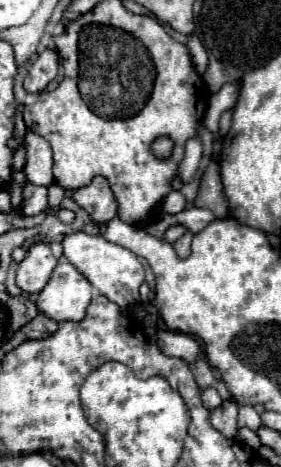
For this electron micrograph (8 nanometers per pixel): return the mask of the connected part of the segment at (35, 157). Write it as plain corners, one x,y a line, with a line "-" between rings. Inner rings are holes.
28,131
24,137
24,147
28,151
28,161
24,171
32,185
50,185
52,183
52,151
50,145
36,133

